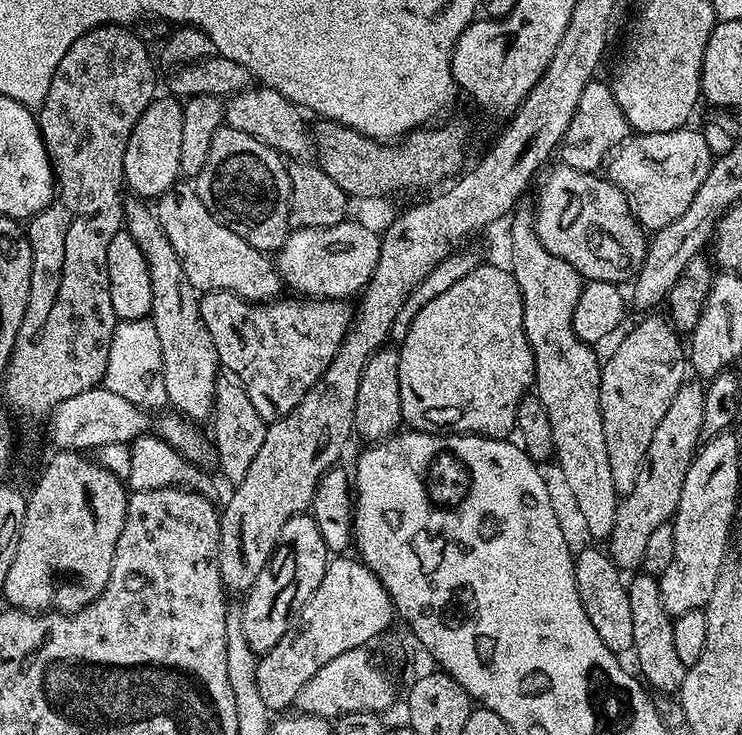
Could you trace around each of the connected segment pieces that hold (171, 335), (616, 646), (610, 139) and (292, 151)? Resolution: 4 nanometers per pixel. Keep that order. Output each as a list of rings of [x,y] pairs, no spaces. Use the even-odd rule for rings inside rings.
[[[140,198],[123,201],[123,227],[146,258],[152,287],[150,319],[158,332],[161,346],[162,378],[165,380],[168,404],[193,422],[207,421],[214,411],[216,378],[222,365],[214,350],[214,338],[210,338],[210,330],[206,330],[206,322],[202,322],[196,287],[186,278],[182,262],[178,254],[174,254],[174,246],[170,246],[170,238],[166,238],[155,211],[144,204],[147,203]]]
[[[589,546],[575,553],[574,578],[578,586],[578,598],[582,598],[582,610],[590,618],[590,626],[598,630],[598,638],[612,652],[632,652],[634,642],[634,617],[630,615],[630,598],[627,583],[622,579],[621,569],[616,567],[612,557],[600,546]],[[596,547],[596,548],[595,548]]]
[[[594,78],[586,86],[586,90],[582,90],[582,98],[578,98],[574,118],[570,118],[570,126],[566,126],[566,134],[560,139],[559,163],[574,170],[596,172],[605,167],[610,154],[629,139],[629,136],[628,120],[622,114],[622,106],[618,106],[614,98],[611,85],[605,81],[603,84],[600,78]]]
[[[253,86],[245,92],[239,92],[237,96],[227,97],[224,106],[224,122],[227,127],[242,130],[242,134],[250,134],[250,138],[258,138],[288,158],[300,158],[304,151],[309,151],[310,132],[306,124],[304,128],[303,115],[305,113],[281,92],[263,86]]]

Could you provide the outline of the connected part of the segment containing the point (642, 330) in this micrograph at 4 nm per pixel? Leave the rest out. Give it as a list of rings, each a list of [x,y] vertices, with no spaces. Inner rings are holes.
[[[648,314],[641,324],[636,324],[624,336],[624,341],[612,352],[612,357],[605,359],[601,370],[600,412],[602,430],[605,434],[606,452],[609,455],[610,473],[614,478],[614,486],[620,494],[634,490],[634,482],[638,482],[640,467],[644,464],[646,450],[650,450],[650,438],[654,438],[654,430],[658,430],[658,422],[662,422],[670,402],[674,402],[674,394],[686,383],[690,364],[686,359],[686,344],[675,324],[663,315]]]

